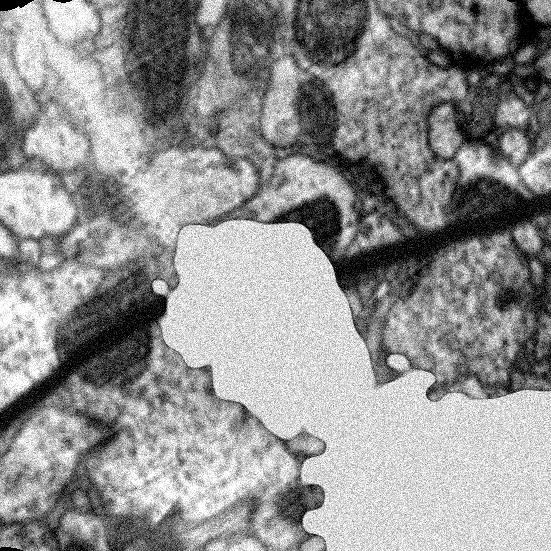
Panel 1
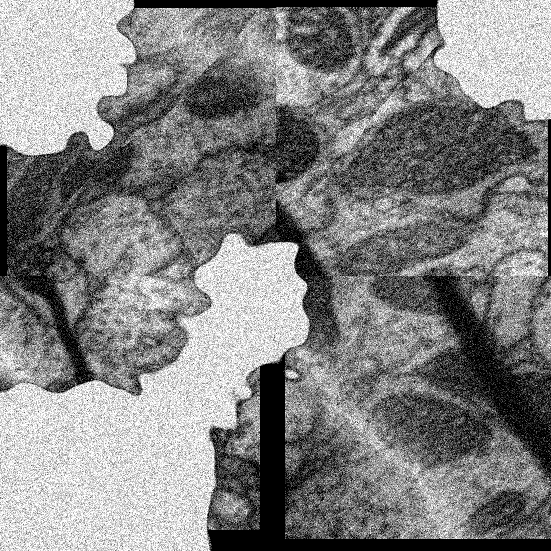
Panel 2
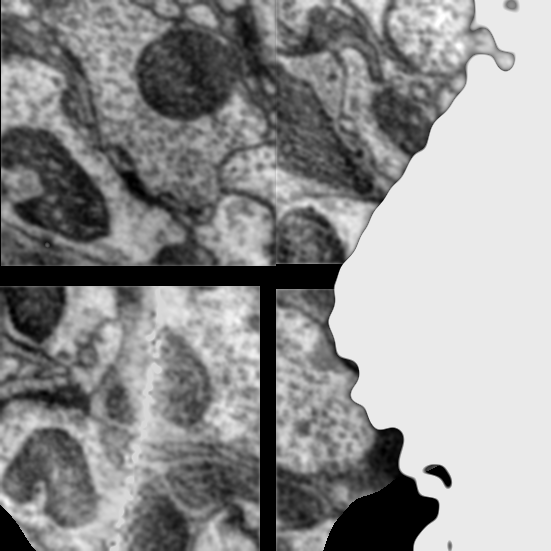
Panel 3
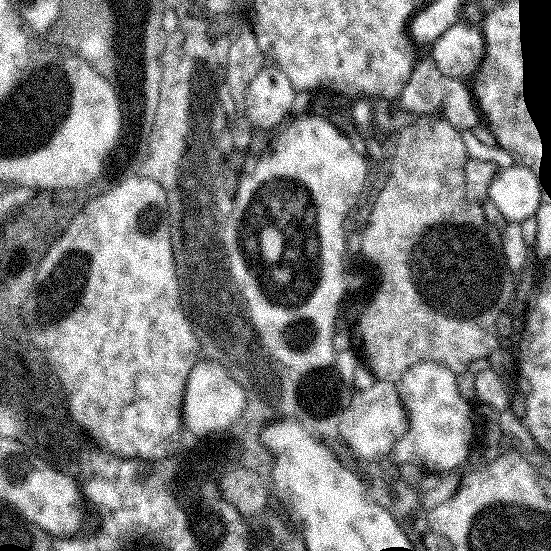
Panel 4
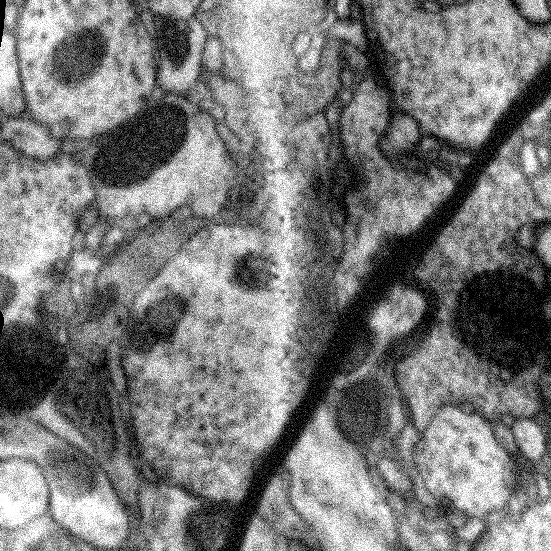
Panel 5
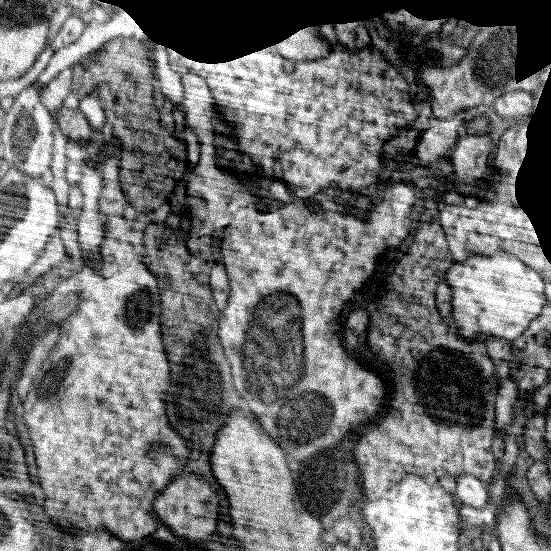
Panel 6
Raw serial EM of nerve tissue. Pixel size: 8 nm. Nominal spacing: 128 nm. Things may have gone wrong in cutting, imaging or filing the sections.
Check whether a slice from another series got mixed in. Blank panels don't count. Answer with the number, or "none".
none

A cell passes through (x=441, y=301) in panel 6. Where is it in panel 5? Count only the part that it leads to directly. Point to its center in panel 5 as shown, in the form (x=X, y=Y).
(x=524, y=235)

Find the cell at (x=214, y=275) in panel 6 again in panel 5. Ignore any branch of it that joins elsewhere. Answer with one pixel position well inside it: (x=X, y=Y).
(x=336, y=235)

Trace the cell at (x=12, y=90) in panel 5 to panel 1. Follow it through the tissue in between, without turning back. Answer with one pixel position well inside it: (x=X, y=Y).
(x=30, y=204)

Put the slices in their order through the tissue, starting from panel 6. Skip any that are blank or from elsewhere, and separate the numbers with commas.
6, 5, 4, 3, 2, 1

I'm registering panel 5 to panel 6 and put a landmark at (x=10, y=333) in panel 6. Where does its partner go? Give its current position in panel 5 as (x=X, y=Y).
(x=101, y=275)

